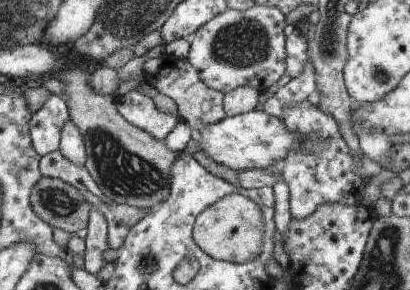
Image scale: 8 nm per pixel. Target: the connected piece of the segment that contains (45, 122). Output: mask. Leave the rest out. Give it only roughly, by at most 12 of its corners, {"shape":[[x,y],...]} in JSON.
{"shape":[[55,94],[31,117],[31,139],[43,157],[59,149],[69,120]]}

